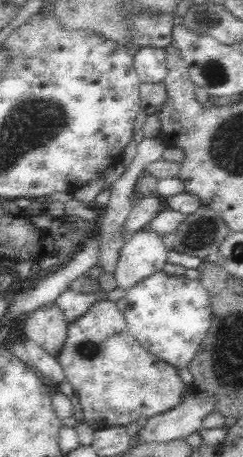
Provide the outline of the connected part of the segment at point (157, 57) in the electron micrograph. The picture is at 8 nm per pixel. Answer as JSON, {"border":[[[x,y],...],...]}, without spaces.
{"border":[[[143,47],[132,52],[132,57],[141,84],[164,82],[168,73],[165,49]]]}

